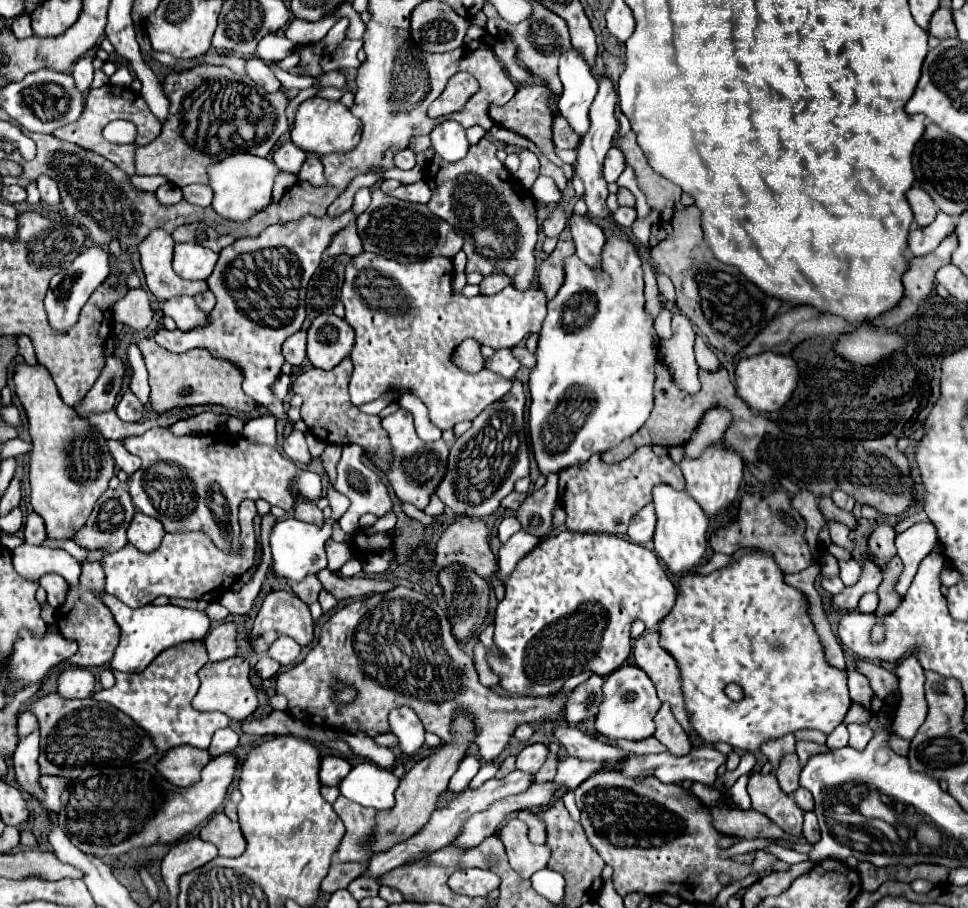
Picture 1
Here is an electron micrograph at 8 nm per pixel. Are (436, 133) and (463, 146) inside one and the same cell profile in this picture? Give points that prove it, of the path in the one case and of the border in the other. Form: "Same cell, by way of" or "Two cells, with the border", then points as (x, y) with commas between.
Same cell, by way of (436, 141)

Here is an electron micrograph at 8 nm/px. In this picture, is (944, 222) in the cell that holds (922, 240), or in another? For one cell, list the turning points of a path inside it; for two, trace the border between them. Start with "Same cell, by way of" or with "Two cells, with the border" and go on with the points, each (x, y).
Same cell, by way of (934, 236)

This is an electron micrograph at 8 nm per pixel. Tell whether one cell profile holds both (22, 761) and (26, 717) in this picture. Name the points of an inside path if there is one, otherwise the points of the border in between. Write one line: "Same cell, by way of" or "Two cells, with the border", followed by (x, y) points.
Two cells, with the border (20, 741), (23, 740), (23, 738), (26, 738), (29, 734), (38, 731)

